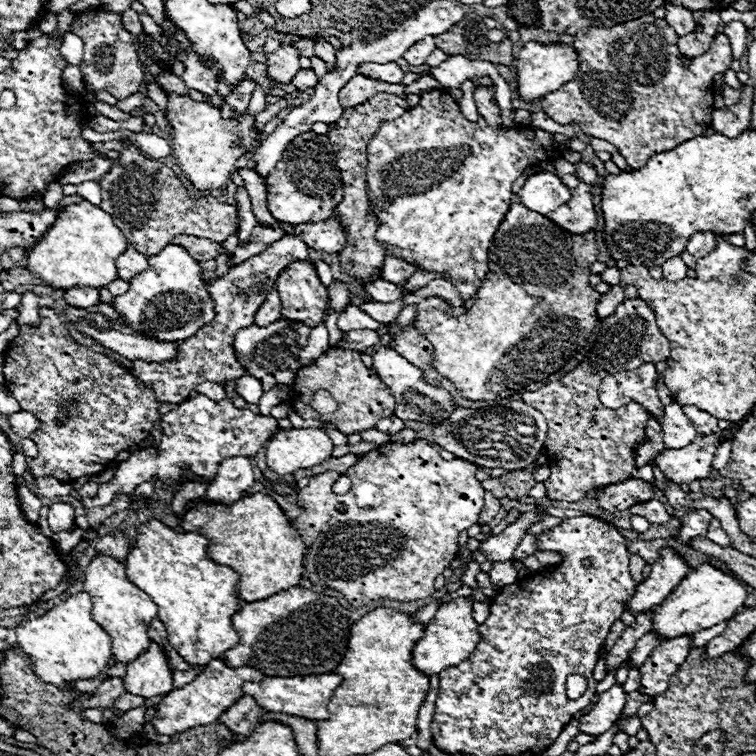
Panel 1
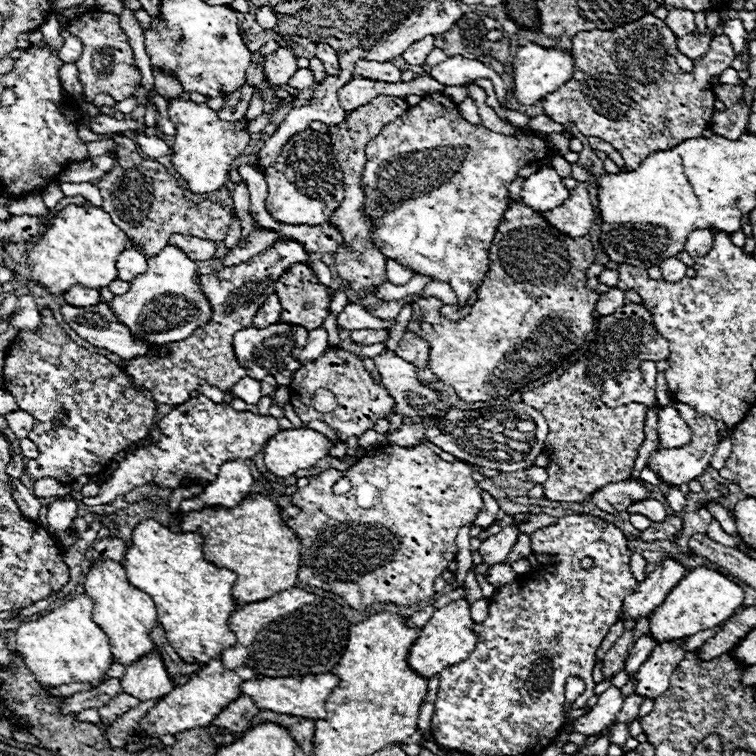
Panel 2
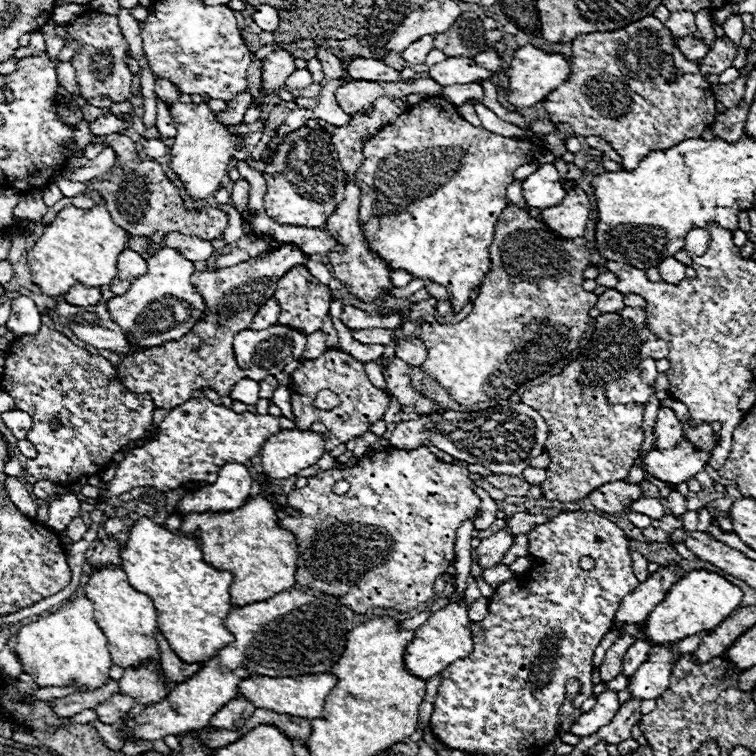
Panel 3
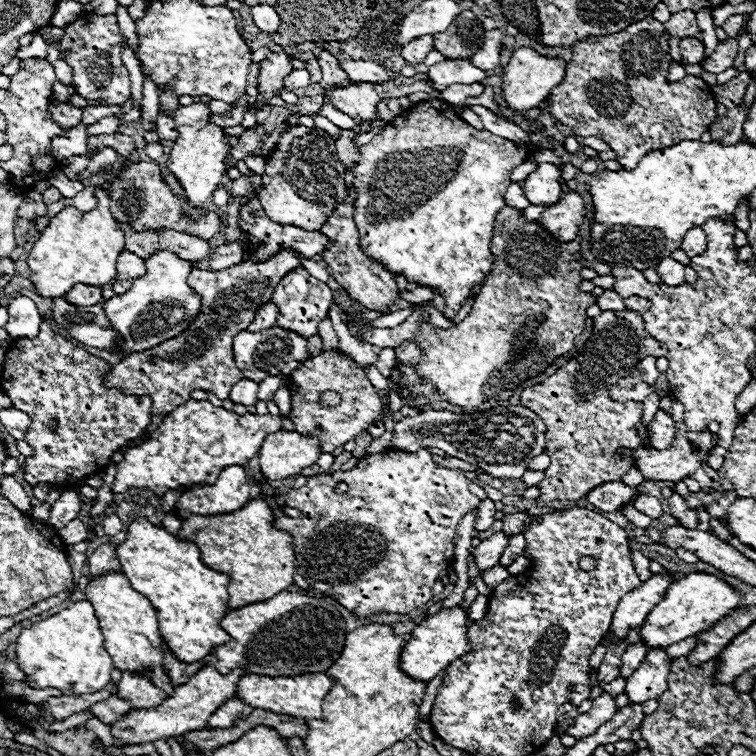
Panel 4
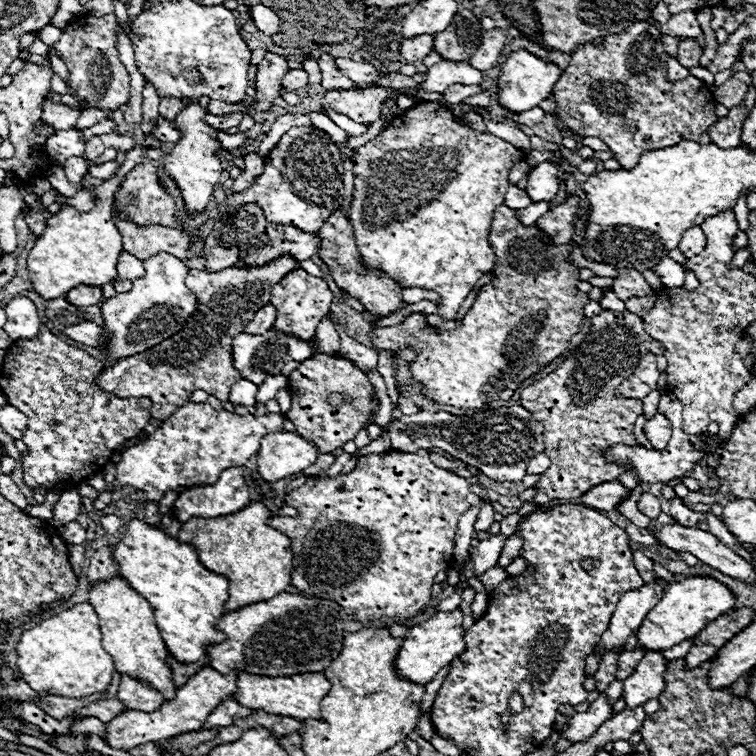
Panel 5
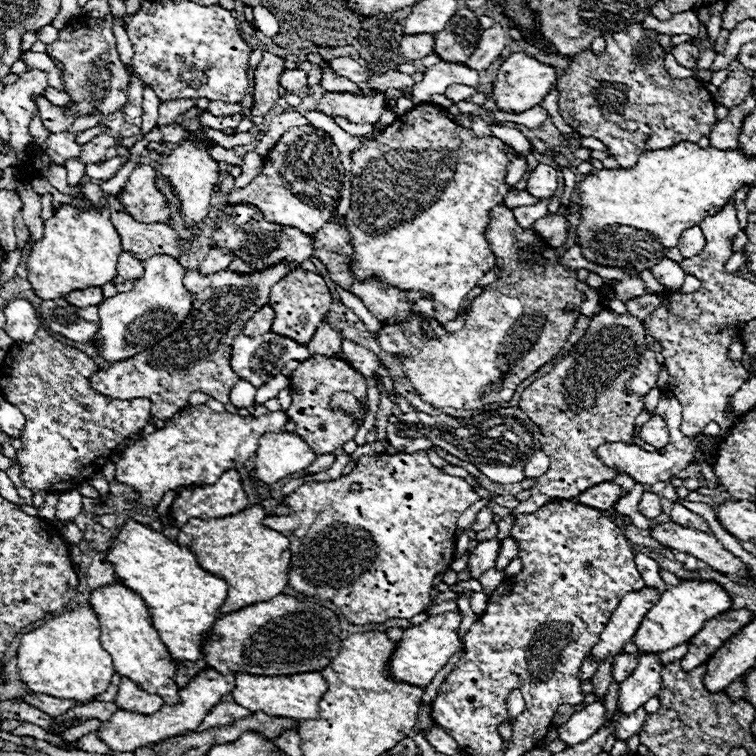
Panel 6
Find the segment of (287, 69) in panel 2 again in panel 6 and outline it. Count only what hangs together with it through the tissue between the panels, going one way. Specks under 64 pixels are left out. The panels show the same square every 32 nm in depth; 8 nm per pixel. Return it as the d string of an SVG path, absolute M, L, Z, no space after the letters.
M264 52L262 62L254 72L254 104L250 108L252 116L264 116L272 110L276 100L280 98L280 72L284 72L284 58Z

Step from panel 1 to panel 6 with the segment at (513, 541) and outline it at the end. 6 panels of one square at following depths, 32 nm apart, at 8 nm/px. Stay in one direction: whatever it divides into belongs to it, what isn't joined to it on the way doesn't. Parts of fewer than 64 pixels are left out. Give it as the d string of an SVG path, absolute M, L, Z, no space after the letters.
M498 538L484 540L484 542L480 542L470 552L470 556L468 556L470 558L468 560L470 578L480 578L488 568L494 568L496 558L498 558L498 552L500 552L500 544L502 544L502 540L498 540Z

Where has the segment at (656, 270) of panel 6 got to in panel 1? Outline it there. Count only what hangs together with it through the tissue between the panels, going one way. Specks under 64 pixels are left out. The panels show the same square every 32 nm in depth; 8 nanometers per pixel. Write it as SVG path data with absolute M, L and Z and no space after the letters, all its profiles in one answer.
M674 256L672 260L666 260L662 264L662 276L666 280L672 280L672 282L678 282L678 280L684 280L688 274L688 266L684 264L684 260L680 256Z

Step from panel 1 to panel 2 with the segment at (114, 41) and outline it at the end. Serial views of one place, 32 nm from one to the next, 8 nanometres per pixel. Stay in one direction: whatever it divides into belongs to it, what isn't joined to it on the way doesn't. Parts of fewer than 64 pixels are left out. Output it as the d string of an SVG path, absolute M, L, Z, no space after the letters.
M90 10L90 12L78 14L72 20L72 24L68 26L68 32L78 36L84 44L82 56L76 62L78 72L80 72L80 82L84 86L84 96L90 96L90 100L92 100L96 94L106 92L116 102L134 96L134 92L140 86L142 76L134 64L136 60L134 60L132 46L128 42L128 36L120 28L120 18L116 14L108 14L108 12L100 12L100 10Z

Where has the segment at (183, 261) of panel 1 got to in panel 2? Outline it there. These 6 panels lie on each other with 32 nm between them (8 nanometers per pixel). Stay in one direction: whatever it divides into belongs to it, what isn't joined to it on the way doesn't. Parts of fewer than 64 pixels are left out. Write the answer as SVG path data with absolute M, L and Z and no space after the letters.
M166 246L162 252L148 258L148 270L130 282L130 290L124 296L114 296L110 308L142 340L152 344L184 340L184 336L190 336L198 326L212 318L208 298L194 280L196 274L198 266L194 260L190 260L180 248Z

